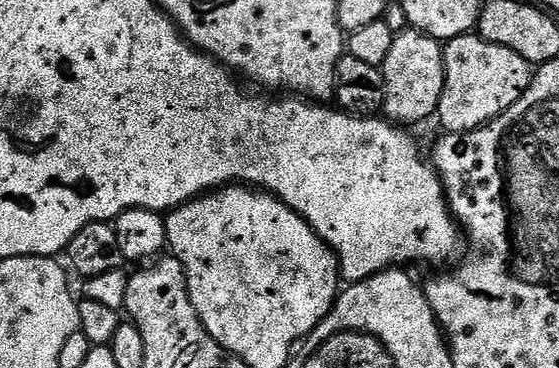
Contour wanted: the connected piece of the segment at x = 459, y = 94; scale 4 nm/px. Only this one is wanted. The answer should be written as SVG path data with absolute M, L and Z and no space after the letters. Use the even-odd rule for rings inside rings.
M478 35L454 37L443 45L445 63L445 87L441 91L437 121L448 133L472 133L482 125L488 125L497 119L529 87L533 76L531 62L521 59L517 51L489 43Z

